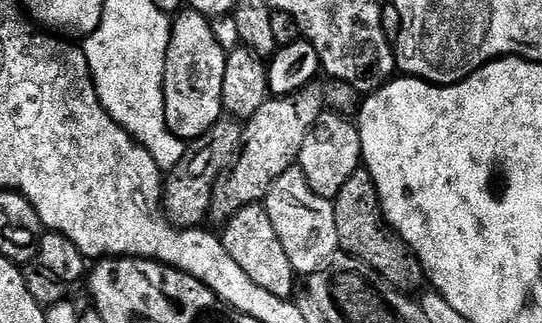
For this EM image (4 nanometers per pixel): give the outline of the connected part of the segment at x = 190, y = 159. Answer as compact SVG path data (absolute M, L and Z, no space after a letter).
M222 118L206 130L199 138L187 145L182 162L174 166L164 176L164 213L178 228L199 228L209 219L210 198L214 182L220 173L232 163L240 150L244 138L241 121L235 118Z

